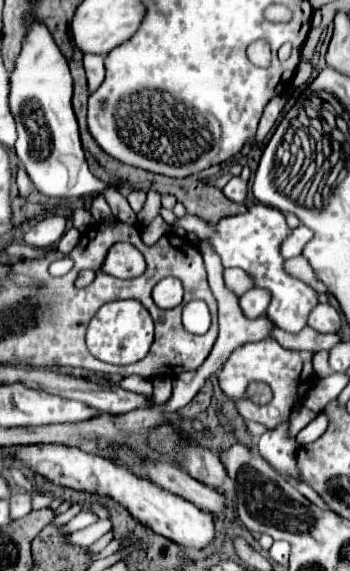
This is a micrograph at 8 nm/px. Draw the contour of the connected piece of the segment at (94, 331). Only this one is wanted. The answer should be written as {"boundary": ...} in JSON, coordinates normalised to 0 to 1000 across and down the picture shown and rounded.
{"boundary":[[[380,524],[317,527],[294,534],[260,559],[243,597],[266,625],[323,639],[369,639],[426,618],[426,608],[437,601],[437,559],[426,545],[414,545],[414,538]]]}

